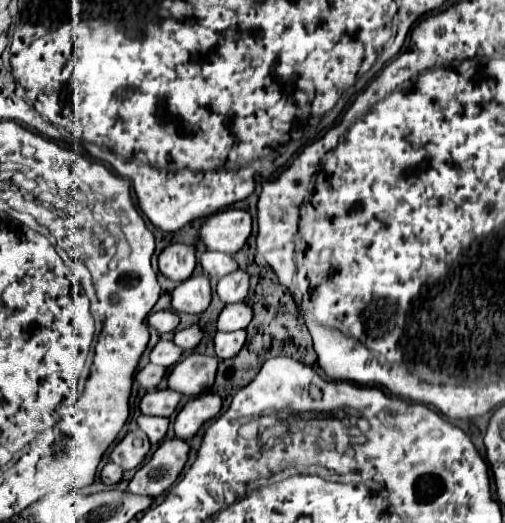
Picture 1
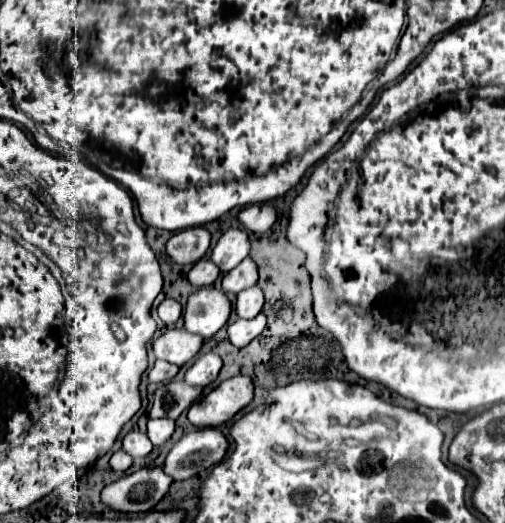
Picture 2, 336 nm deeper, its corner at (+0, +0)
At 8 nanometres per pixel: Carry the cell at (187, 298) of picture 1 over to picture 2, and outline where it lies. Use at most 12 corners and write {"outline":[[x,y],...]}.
{"outline":[[200,260],[188,272],[196,288],[216,282],[220,270],[212,260]]}

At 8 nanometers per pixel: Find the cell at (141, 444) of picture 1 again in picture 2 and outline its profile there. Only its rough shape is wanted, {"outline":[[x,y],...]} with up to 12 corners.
{"outline":[[128,432],[122,448],[132,458],[148,456],[152,442],[142,432]]}

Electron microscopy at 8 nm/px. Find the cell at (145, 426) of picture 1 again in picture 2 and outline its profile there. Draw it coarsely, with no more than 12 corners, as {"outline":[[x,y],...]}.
{"outline":[[148,420],[148,438],[164,444],[174,432],[174,420]]}

